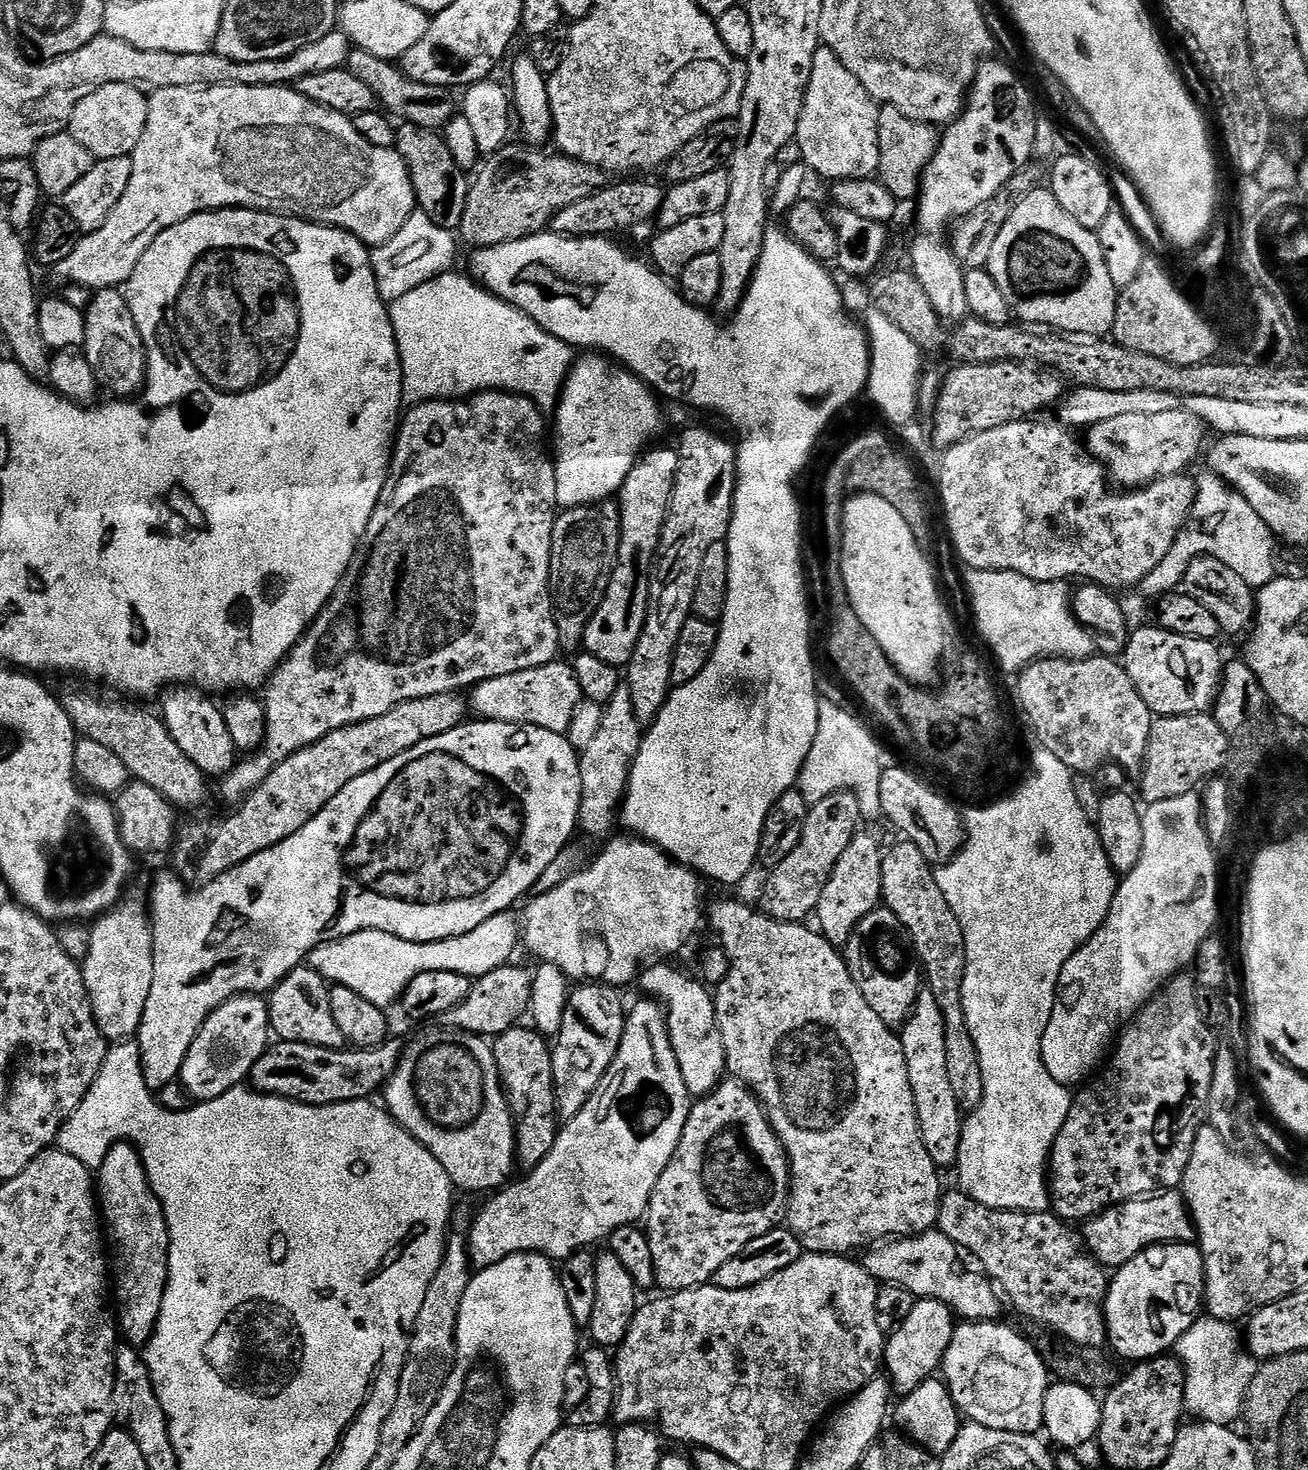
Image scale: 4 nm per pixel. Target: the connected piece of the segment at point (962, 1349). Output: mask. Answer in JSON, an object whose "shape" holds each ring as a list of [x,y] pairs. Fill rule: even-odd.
{"shape":[[[1004,1322],[957,1323],[944,1355],[942,1379],[957,1408],[971,1423],[1007,1432],[1041,1431],[1044,1396],[1050,1387],[1044,1360],[1026,1337],[1007,1328]]]}

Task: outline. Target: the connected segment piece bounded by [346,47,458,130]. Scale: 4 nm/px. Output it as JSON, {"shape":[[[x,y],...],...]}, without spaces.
{"shape":[[[353,47],[346,67],[354,74],[354,78],[362,78],[362,82],[366,82],[370,90],[374,90],[379,107],[397,121],[443,130],[452,121],[453,116],[457,115],[458,104],[455,99],[452,101],[453,93],[449,89],[422,86],[422,82],[414,82],[414,78],[407,76],[395,63],[374,58],[374,54],[366,50]]]}

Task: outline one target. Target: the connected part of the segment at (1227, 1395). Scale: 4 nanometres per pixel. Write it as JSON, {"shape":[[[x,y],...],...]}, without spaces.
{"shape":[[[1200,1316],[1176,1344],[1174,1352],[1185,1374],[1185,1411],[1197,1421],[1230,1426],[1245,1411],[1260,1364],[1241,1341],[1239,1344],[1235,1328],[1229,1321]]]}

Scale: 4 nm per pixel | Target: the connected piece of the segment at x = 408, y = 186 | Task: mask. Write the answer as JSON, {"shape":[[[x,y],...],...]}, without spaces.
{"shape":[[[219,84],[213,88],[171,88],[170,90],[158,90],[148,96],[148,113],[146,114],[146,130],[142,130],[142,138],[138,138],[138,146],[134,146],[131,154],[132,169],[130,170],[130,186],[126,186],[126,194],[122,194],[122,198],[118,198],[118,206],[114,206],[114,210],[110,210],[110,218],[106,218],[106,222],[102,222],[102,226],[98,226],[98,230],[81,235],[78,246],[74,246],[74,254],[70,254],[70,258],[65,258],[63,262],[58,262],[54,265],[54,272],[64,284],[81,284],[93,290],[101,288],[115,288],[124,286],[131,281],[134,274],[134,266],[138,266],[138,258],[142,258],[142,254],[146,254],[146,250],[150,246],[150,242],[154,242],[154,238],[158,238],[158,234],[162,234],[162,230],[166,230],[170,226],[174,226],[178,222],[182,222],[191,216],[197,216],[200,212],[215,212],[225,208],[254,208],[257,212],[275,212],[281,216],[296,216],[300,220],[308,220],[311,224],[324,224],[328,228],[341,228],[344,232],[354,234],[363,244],[375,246],[377,244],[385,244],[390,238],[394,238],[394,234],[398,234],[398,230],[402,230],[402,226],[406,226],[406,222],[410,218],[412,212],[417,211],[416,195],[414,194],[414,186],[410,182],[410,174],[406,170],[406,162],[396,153],[395,148],[383,148],[382,146],[370,146],[370,142],[366,142],[366,138],[362,138],[362,134],[358,134],[358,130],[354,126],[352,117],[343,116],[334,110],[330,110],[321,104],[310,102],[303,96],[301,92],[297,92],[292,86],[277,86],[274,88],[263,88],[262,86],[238,86],[237,84]]]}

